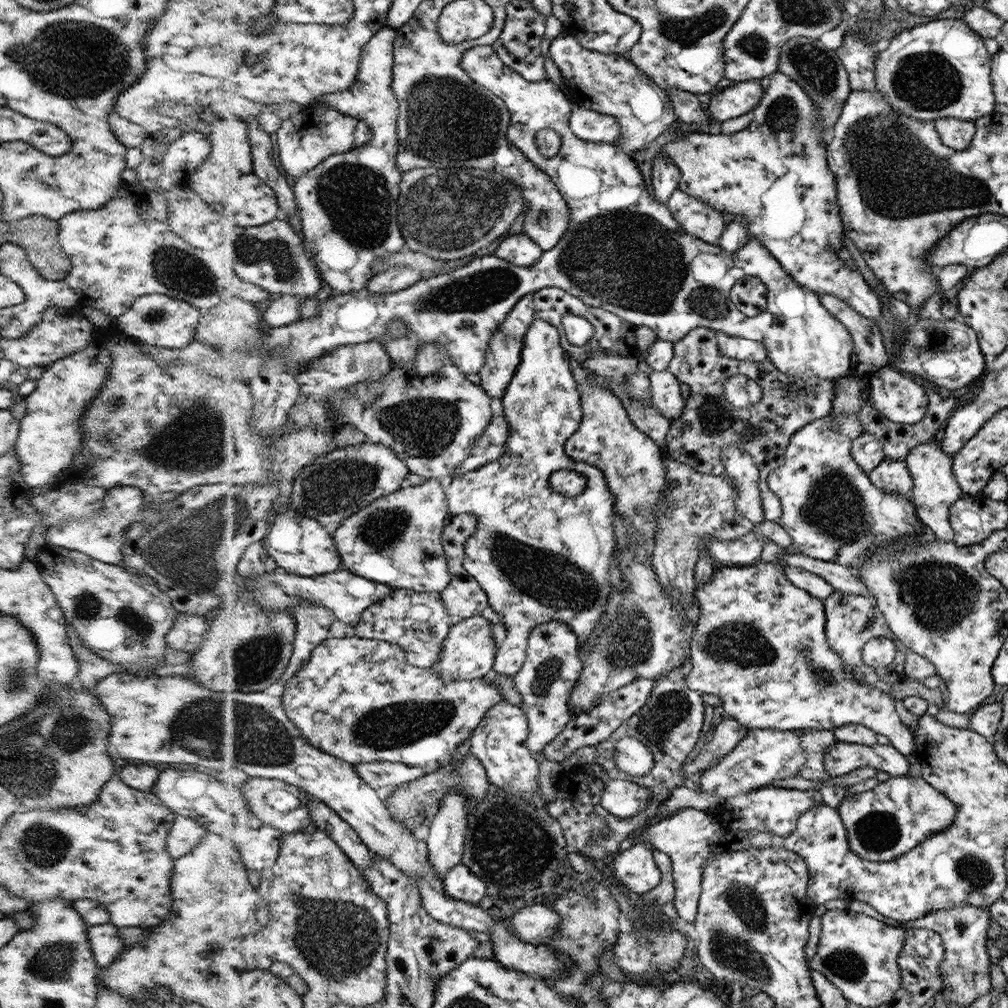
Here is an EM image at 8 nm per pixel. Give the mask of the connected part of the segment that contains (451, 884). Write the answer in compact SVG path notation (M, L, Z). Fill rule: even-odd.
M464 863L453 868L444 881L448 894L455 899L476 905L486 896L486 882Z

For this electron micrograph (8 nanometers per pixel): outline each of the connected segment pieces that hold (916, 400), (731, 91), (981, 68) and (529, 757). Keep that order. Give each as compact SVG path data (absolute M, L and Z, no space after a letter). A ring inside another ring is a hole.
M885 366L870 376L871 404L882 416L899 424L912 424L926 414L929 397L925 388Z
M742 81L735 82L734 86L730 86L722 90L719 94L710 99L708 104L707 113L714 121L721 120L727 121L730 118L749 118L752 109L755 109L759 102L764 98L764 94L767 93L767 88L764 87L764 83Z
M934 19L904 29L875 61L876 91L898 112L921 121L957 118L974 122L991 115L996 102L991 83L991 51L964 19Z
M507 701L499 702L483 718L481 724L471 733L471 754L478 757L486 768L490 784L494 784L508 795L516 795L524 801L538 793L538 760L527 746L530 734L529 719L522 706Z

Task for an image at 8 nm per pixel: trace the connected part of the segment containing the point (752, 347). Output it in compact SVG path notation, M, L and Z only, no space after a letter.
M718 333L718 347L720 355L726 359L736 361L762 363L767 360L768 353L760 342L728 337L726 333Z

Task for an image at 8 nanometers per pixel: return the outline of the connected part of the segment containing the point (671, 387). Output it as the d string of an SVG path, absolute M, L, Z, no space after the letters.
M670 371L652 372L651 402L670 423L682 418L685 399L680 393L680 381Z

